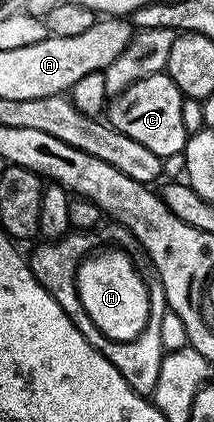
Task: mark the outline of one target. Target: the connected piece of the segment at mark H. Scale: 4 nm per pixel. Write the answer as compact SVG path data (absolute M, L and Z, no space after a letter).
M119 248L109 249L81 261L76 273L77 293L86 313L103 335L114 341L131 341L147 325L148 291L133 258Z

